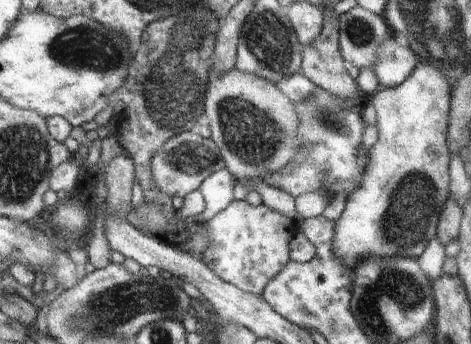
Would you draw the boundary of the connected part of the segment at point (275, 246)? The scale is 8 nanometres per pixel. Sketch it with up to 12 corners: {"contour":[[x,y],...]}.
{"contour":[[234,199],[206,221],[202,261],[262,295],[300,228]]}

